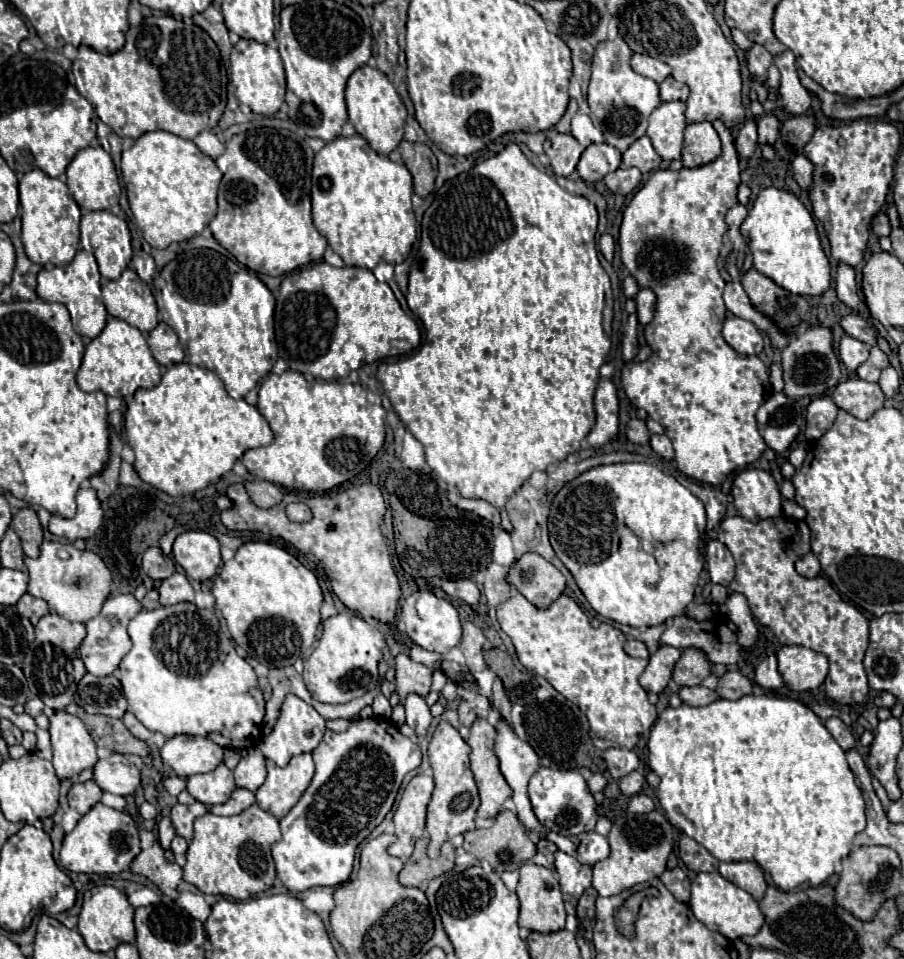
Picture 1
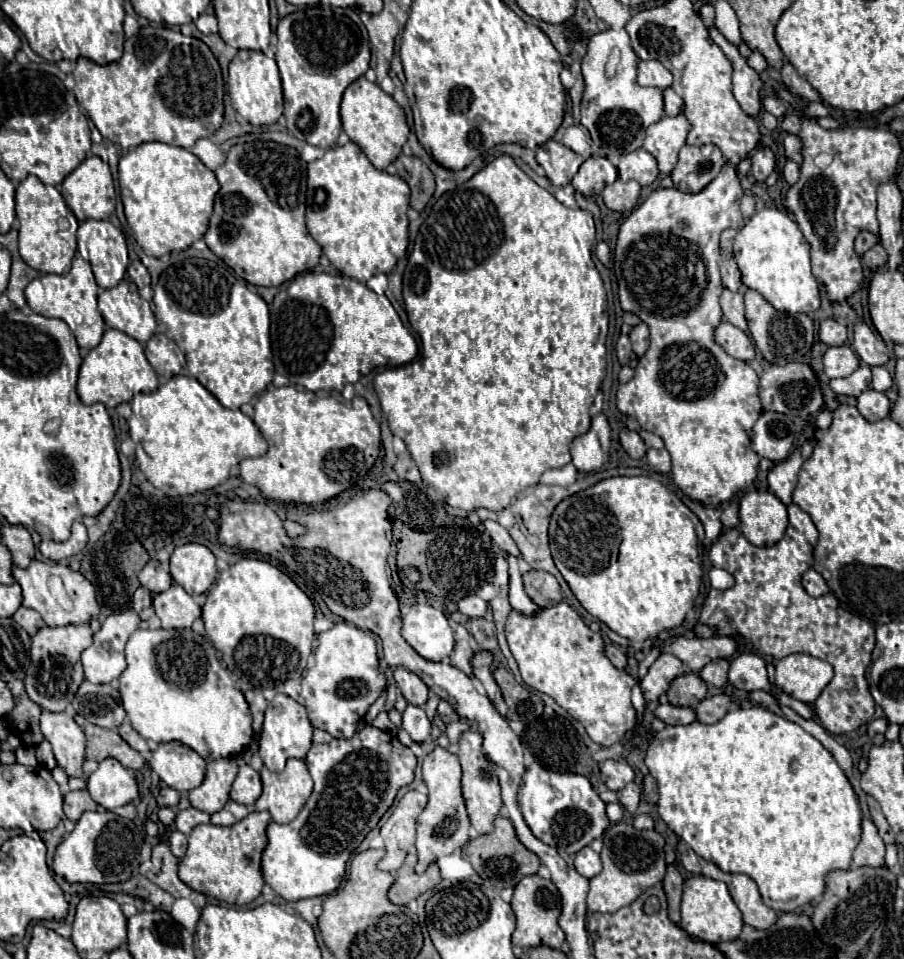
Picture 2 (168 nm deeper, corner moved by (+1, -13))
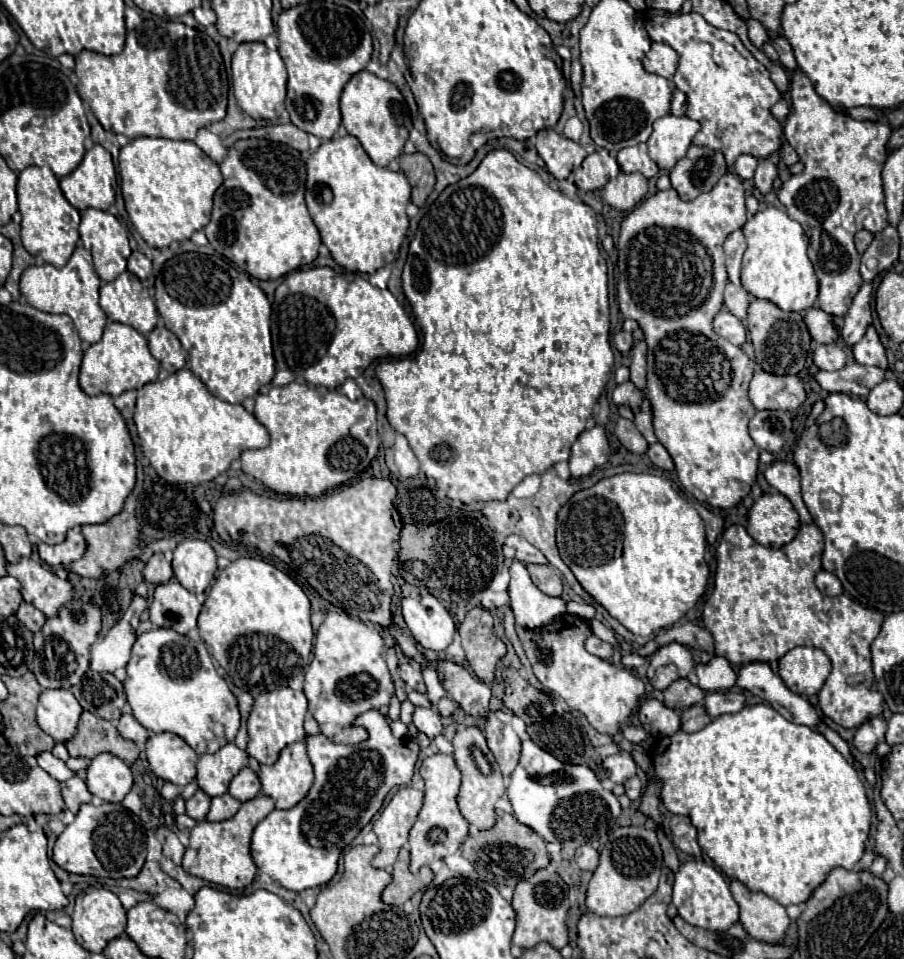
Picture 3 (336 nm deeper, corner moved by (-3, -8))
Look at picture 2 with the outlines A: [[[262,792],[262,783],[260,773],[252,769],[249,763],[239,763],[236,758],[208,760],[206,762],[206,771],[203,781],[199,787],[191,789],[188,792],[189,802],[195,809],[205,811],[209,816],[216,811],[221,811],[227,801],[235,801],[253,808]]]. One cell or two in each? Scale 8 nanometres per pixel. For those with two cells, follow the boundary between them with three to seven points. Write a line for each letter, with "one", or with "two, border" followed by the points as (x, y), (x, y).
A: two, border (239, 763), (236, 776), (229, 789), (230, 799)

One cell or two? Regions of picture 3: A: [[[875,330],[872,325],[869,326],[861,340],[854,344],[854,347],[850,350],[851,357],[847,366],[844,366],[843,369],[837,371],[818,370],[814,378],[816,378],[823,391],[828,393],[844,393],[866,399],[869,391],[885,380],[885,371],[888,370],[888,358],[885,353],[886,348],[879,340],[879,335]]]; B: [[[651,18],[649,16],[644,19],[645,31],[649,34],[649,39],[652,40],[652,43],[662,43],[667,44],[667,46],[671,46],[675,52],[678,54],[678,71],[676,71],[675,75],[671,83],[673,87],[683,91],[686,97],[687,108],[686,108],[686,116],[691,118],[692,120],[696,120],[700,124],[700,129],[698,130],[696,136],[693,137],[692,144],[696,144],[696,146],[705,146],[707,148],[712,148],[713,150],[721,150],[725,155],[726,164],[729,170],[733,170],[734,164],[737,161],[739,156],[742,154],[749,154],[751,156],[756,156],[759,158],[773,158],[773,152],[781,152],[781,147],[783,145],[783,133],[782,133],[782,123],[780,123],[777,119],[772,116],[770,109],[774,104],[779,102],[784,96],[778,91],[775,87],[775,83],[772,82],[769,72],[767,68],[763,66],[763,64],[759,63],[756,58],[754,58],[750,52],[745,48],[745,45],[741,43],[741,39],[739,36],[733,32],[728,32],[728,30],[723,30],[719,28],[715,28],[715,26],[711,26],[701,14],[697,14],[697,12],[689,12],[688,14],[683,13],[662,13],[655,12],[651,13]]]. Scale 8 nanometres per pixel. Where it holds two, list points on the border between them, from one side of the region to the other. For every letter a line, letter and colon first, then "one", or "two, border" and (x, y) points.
A: two, border (851, 356), (859, 363), (874, 365), (884, 371)
B: one

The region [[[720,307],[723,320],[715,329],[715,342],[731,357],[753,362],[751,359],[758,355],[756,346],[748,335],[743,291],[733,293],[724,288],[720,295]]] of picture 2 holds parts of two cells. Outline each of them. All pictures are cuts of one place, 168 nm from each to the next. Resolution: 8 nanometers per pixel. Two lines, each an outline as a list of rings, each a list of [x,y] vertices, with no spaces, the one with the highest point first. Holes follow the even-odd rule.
[[[724,288],[720,295],[720,307],[724,320],[748,334],[743,291],[733,293]]]
[[[724,319],[716,327],[714,336],[715,342],[719,343],[720,347],[723,347],[731,357],[742,359],[748,363],[753,362],[751,360],[753,357],[758,357],[752,338]]]

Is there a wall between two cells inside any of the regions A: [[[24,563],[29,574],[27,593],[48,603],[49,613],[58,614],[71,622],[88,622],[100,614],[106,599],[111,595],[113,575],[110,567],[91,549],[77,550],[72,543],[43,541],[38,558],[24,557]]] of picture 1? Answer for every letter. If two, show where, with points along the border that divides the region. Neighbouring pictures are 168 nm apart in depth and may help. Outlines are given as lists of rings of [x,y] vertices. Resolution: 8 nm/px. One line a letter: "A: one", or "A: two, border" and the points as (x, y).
A: one

